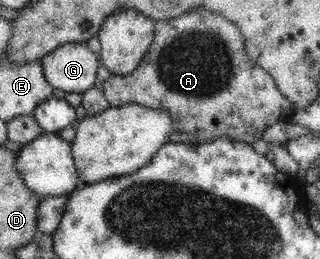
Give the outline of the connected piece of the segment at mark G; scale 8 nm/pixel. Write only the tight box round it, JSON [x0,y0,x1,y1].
[40,43,99,93]

